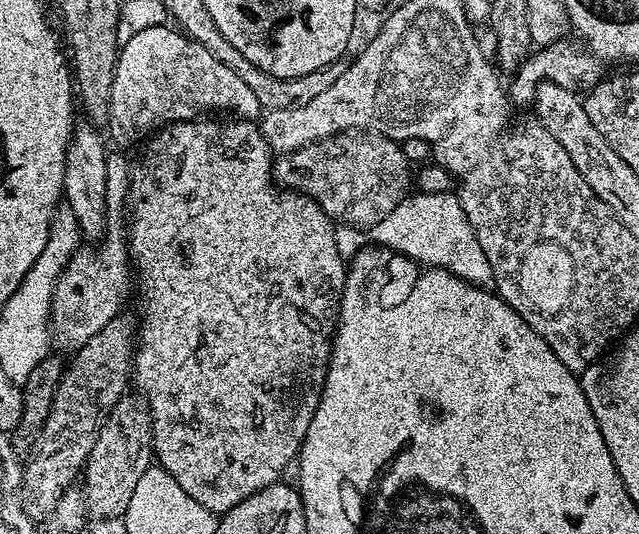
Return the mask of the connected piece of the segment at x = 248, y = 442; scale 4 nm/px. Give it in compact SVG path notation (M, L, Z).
M199 117L197 119L183 119L181 123L165 124L145 144L147 147L143 149L142 156L138 160L136 158L133 160L130 168L130 198L128 200L128 250L132 271L136 276L136 295L138 291L138 311L136 310L136 315L140 320L136 332L132 383L133 386L139 387L137 390L141 392L147 405L150 406L150 424L152 425L152 437L154 438L153 458L156 460L157 466L163 467L168 474L176 477L180 489L184 489L184 493L188 493L188 497L200 501L200 505L204 505L204 509L208 509L213 515L221 517L236 505L240 505L240 501L252 497L252 493L260 493L260 489L279 482L285 476L282 474L285 473L286 466L289 463L291 466L297 460L302 450L304 437L308 433L308 425L312 425L312 417L320 405L320 397L322 396L324 381L330 364L330 346L334 344L334 331L338 328L338 307L342 303L342 290L346 284L348 263L342 253L340 238L338 239L337 233L334 232L334 227L336 228L335 220L326 215L324 209L320 209L320 205L315 199L310 199L297 191L279 189L276 186L276 179L272 174L272 152L266 138L262 136L261 126L257 122L237 117L223 118L226 119L223 123L218 119L221 118Z

